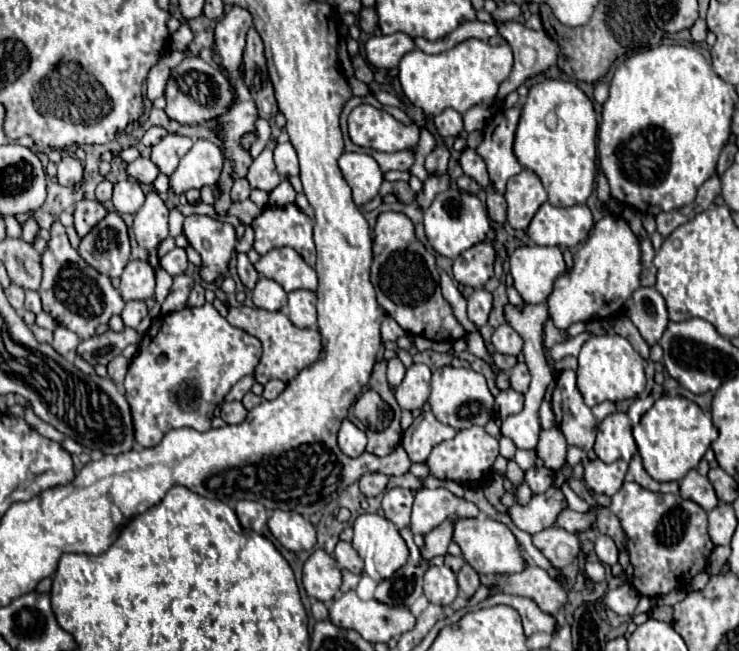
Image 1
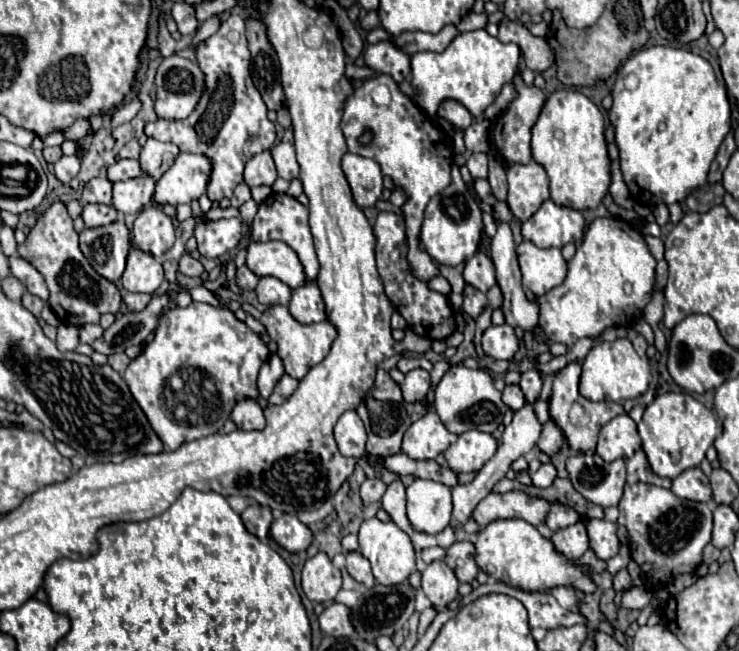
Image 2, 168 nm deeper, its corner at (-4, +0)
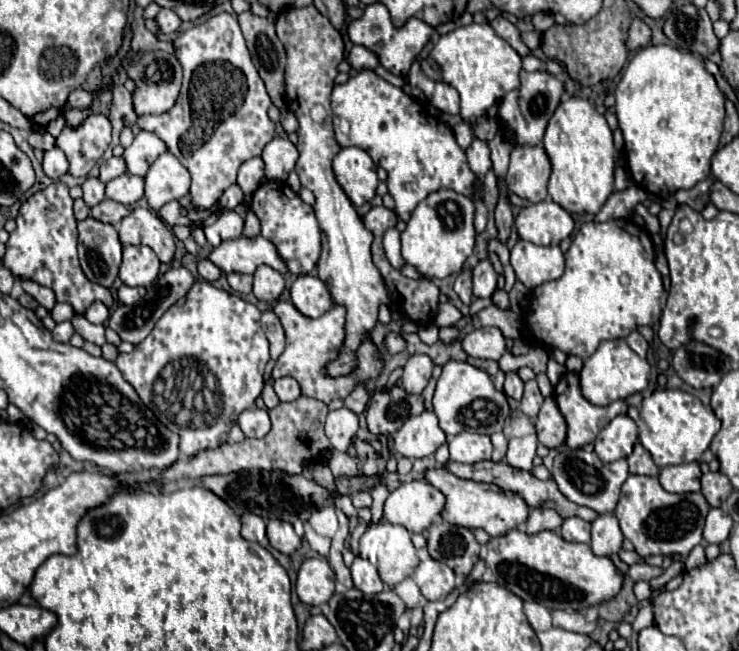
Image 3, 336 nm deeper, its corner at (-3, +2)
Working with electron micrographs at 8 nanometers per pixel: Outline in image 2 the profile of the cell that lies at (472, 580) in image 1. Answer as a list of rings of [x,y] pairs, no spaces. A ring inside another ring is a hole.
[[[456,542],[446,552],[448,566],[456,572],[460,582],[472,582],[478,576],[478,566],[474,562],[474,546],[470,542]]]

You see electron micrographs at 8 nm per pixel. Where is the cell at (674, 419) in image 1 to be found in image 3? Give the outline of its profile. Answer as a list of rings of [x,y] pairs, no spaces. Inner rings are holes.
[[[655,390],[651,396],[643,398],[639,412],[640,418],[636,421],[639,442],[651,452],[651,458],[659,468],[699,460],[721,428],[721,420],[713,414],[711,407],[703,406],[697,396],[685,390]]]

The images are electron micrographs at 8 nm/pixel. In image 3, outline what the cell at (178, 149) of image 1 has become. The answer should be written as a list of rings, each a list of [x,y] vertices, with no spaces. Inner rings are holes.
[[[141,130],[135,136],[133,144],[129,148],[125,148],[125,152],[123,152],[123,160],[127,164],[127,172],[135,174],[135,176],[145,176],[149,166],[163,152],[167,152],[165,142],[159,140],[155,134]]]

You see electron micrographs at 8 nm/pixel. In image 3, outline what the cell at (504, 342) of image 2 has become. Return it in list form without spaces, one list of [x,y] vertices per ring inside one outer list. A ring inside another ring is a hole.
[[[491,326],[469,332],[461,340],[461,348],[473,358],[489,358],[489,360],[499,360],[501,354],[507,350],[501,330]]]

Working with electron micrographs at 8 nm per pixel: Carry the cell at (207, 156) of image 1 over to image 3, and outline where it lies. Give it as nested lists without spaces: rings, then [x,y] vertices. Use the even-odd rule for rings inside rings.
[[[165,152],[149,166],[145,174],[145,200],[153,210],[159,210],[163,204],[187,196],[189,184],[189,170],[181,166],[171,152]]]

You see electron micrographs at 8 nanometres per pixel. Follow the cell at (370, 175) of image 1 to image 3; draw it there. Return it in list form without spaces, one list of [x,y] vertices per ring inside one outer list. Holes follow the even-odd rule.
[[[355,146],[341,148],[333,158],[333,174],[353,206],[371,202],[377,190],[377,170],[371,156]]]

